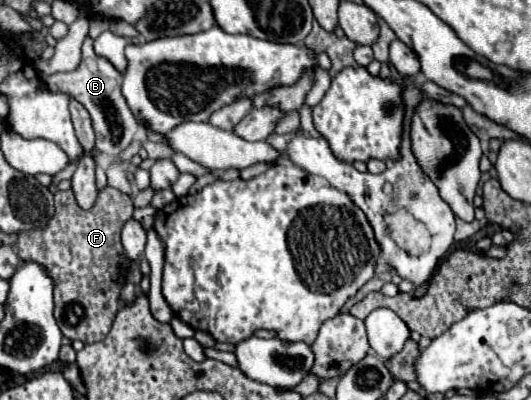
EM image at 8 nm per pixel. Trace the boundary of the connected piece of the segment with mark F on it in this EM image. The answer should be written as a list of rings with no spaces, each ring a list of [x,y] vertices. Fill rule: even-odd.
[[[107,186],[91,210],[81,210],[75,202],[73,190],[55,192],[55,216],[43,230],[21,232],[17,238],[17,256],[21,262],[41,262],[45,274],[53,278],[55,290],[55,318],[67,338],[73,340],[73,326],[67,320],[67,306],[81,304],[85,314],[75,326],[75,338],[85,344],[101,342],[107,336],[117,310],[121,308],[121,290],[127,282],[141,282],[143,274],[137,260],[127,260],[121,246],[121,228],[129,218],[115,206],[133,206],[133,200]],[[125,280],[125,282],[117,282]]]

